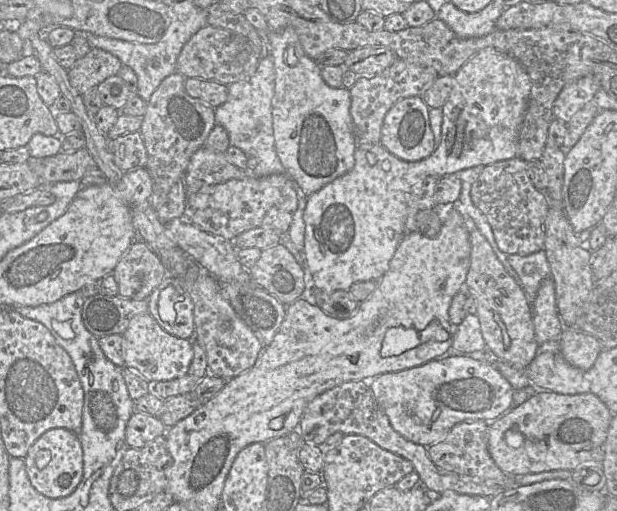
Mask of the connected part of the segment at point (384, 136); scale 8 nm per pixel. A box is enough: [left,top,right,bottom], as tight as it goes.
[381,96,436,161]

